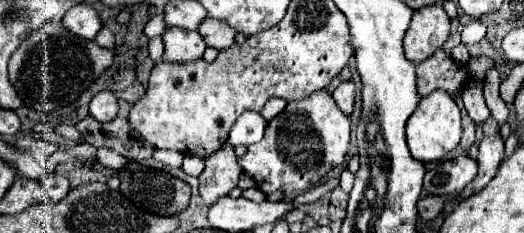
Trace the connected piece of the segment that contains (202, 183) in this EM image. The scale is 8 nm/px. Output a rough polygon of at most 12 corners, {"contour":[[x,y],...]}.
{"contour":[[231,143],[205,159],[199,193],[207,205],[237,187]]}

